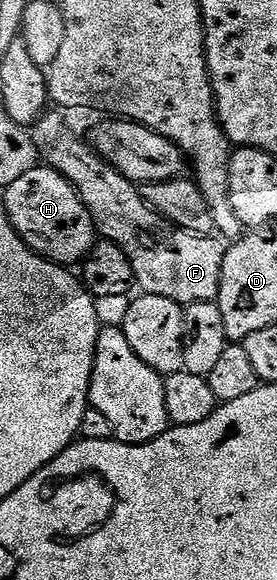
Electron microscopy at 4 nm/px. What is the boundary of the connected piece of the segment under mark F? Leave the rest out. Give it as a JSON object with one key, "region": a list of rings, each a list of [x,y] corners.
{"region":[[[48,110],[31,127],[39,159],[76,188],[94,219],[97,233],[124,251],[132,264],[139,291],[143,295],[171,298],[183,306],[196,301],[215,301],[228,249],[225,241],[216,236],[189,232],[163,218],[143,199],[137,185],[120,175],[87,141],[84,143],[76,136],[63,116],[61,111]]]}

